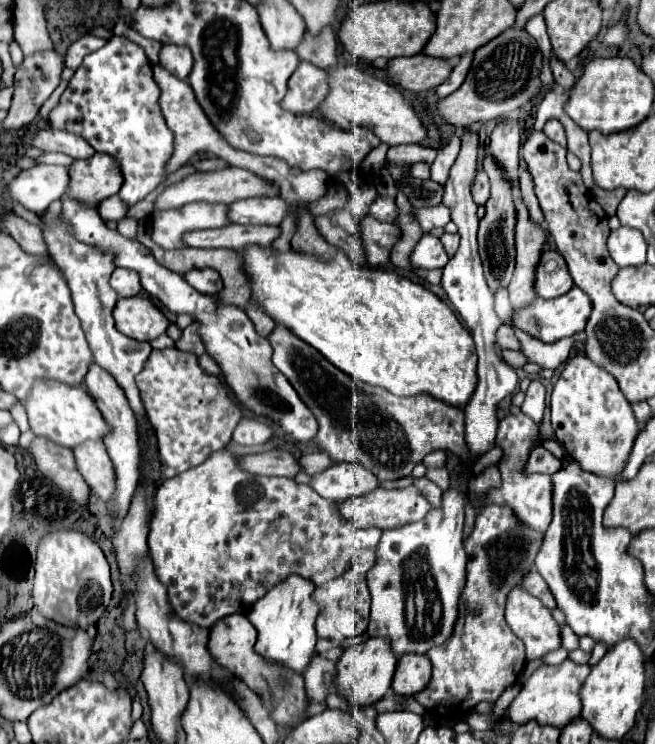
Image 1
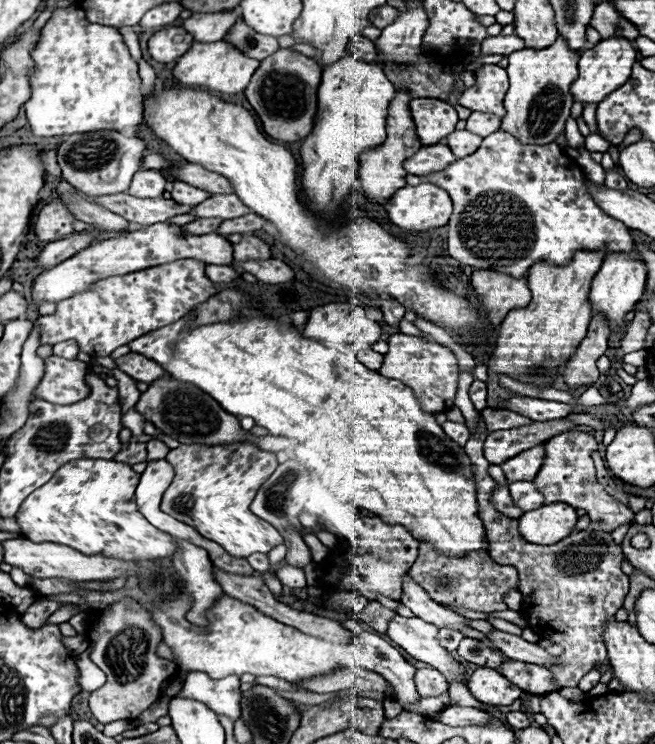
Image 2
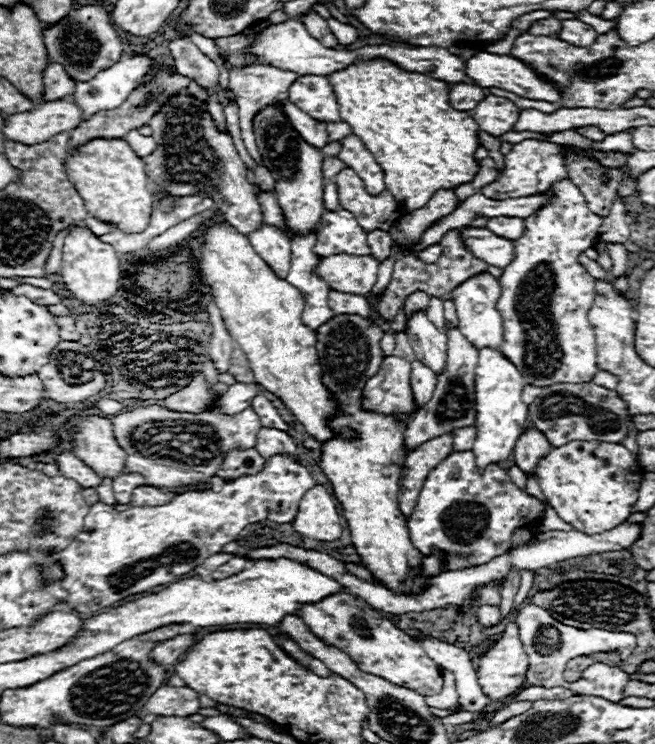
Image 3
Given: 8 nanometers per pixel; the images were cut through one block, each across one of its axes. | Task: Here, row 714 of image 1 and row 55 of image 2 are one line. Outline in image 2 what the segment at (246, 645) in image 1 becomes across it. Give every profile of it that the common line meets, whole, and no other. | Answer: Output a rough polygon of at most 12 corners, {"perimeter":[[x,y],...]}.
{"perimeter":[[280,48],[244,94],[266,134],[296,142],[314,126],[322,68]]}

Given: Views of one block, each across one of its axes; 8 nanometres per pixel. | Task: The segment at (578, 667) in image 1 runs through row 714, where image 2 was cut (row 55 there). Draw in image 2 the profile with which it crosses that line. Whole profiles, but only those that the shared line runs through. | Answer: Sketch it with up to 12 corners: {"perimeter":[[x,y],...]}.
{"perimeter":[[564,38],[508,56],[502,130],[550,144],[574,104]]}

